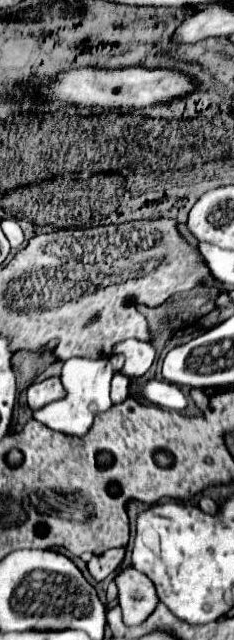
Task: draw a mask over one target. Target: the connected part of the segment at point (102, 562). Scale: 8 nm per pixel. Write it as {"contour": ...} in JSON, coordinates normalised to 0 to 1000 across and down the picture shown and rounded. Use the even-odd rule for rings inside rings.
{"contour":[[[474,856],[423,869],[397,869],[372,884],[406,906],[449,906],[466,897],[483,897],[509,888],[526,872],[534,872],[534,856]]]}

